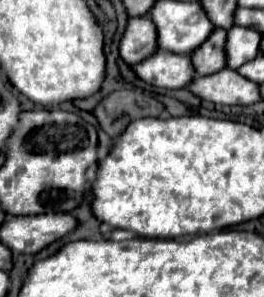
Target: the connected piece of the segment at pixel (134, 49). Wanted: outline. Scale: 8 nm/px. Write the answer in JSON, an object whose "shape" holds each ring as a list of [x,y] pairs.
{"shape":[[[131,17],[125,25],[123,37],[117,45],[119,57],[125,63],[137,63],[149,57],[157,47],[155,41],[155,27],[149,17]]]}

